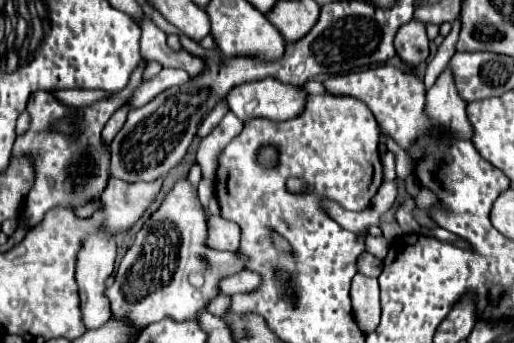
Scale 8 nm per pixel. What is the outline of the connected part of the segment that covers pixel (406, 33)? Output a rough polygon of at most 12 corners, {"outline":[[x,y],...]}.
{"outline":[[413,19],[395,35],[397,55],[411,67],[429,57],[425,23]]}

